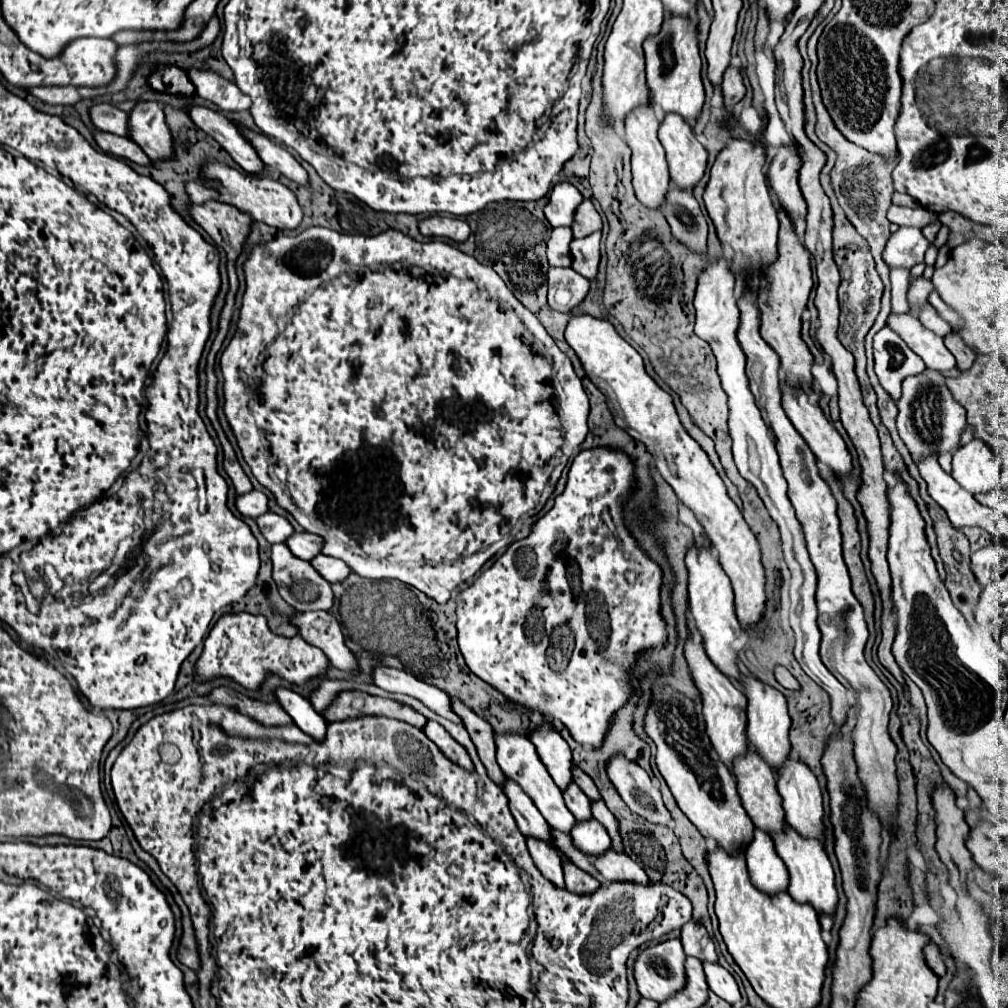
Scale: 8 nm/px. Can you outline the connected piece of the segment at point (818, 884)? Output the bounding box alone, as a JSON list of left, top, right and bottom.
[770,824,838,916]

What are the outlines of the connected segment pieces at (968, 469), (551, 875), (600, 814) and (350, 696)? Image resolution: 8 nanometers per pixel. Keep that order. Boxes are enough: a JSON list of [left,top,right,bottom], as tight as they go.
[[950,440,1000,494],[526,838,564,888],[592,802,622,852],[324,692,426,728]]

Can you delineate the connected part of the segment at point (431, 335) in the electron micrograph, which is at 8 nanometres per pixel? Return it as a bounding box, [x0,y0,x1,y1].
[220,226,590,604]

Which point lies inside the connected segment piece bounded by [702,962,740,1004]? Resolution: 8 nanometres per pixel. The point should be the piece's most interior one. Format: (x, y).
(720, 981)

